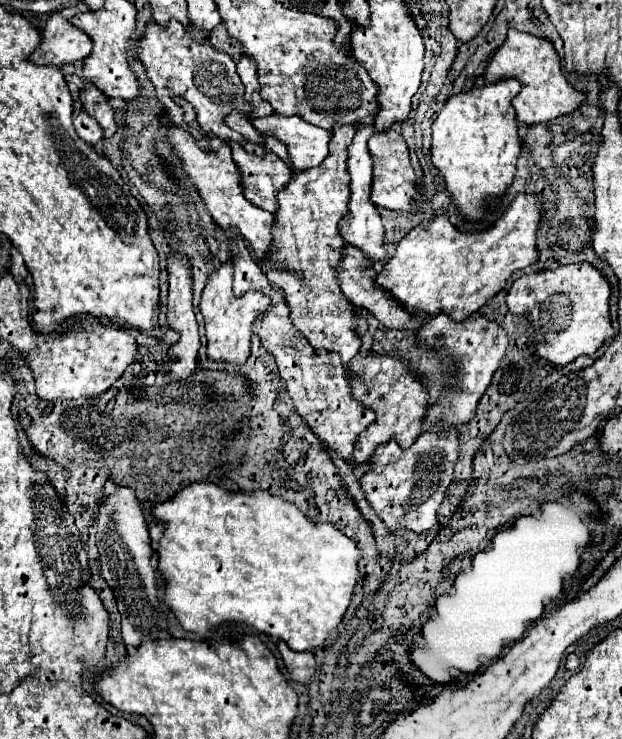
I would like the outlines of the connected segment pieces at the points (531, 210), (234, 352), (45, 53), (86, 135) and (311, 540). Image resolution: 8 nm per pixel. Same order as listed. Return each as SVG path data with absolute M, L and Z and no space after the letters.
M517 193L515 199L511 201L509 207L505 207L499 217L481 231L461 231L457 229L451 221L449 215L437 215L433 221L421 223L413 227L399 243L395 255L383 265L381 273L377 275L377 285L383 289L391 291L391 295L401 301L409 313L427 313L427 315L437 315L437 313L447 313L453 319L461 321L469 317L471 313L479 311L491 297L495 297L507 283L507 279L519 271L525 269L539 259L539 249L537 249L537 231L541 225L541 217L545 213L545 203L541 195L535 193Z
M223 261L219 269L215 269L201 295L201 315L205 319L205 337L207 337L207 357L215 361L231 361L243 363L249 357L249 341L251 341L251 323L257 315L261 315L269 307L269 297L259 291L247 291L241 297L233 295L233 261Z
M55 11L43 29L41 47L29 57L35 65L65 65L89 57L93 51L93 41L85 31L75 27L59 11Z
M87 111L77 113L77 115L73 117L73 125L75 125L77 135L79 135L81 139L85 139L87 143L93 143L93 145L95 145L97 141L103 139L103 131L101 131L99 123L97 123L91 115L87 115Z
M193 483L185 489L181 489L181 493L177 493L173 499L155 505L153 515L167 525L165 535L159 541L159 571L165 575L167 579L167 593L165 593L165 603L171 607L171 611L177 615L177 619L181 621L185 631L193 631L199 635L211 635L213 631L217 631L221 625L247 625L257 629L259 633L283 639L293 651L313 651L317 647L321 647L325 643L325 639L341 625L343 615L351 603L353 591L357 581L361 579L361 571L359 571L359 559L361 559L361 551L359 547L353 543L353 539L349 539L347 535L343 535L339 529L335 529L331 523L313 523L309 521L293 503L283 501L279 497L269 495L267 491L249 491L249 493L231 493L225 491L217 485L211 483Z

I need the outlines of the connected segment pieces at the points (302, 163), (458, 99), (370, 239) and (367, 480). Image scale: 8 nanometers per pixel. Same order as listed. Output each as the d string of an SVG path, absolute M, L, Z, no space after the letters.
M273 113L261 119L253 119L253 127L257 131L265 131L267 135L277 137L287 145L289 159L295 171L317 167L329 155L329 141L333 133L315 127L305 119Z
M477 77L471 87L451 95L445 101L445 107L439 113L439 117L433 121L433 143L431 143L433 165L441 171L457 209L469 221L481 219L483 199L501 197L515 177L515 163L521 151L521 137L519 137L519 121L515 119L515 109L511 107L511 99L519 91L521 91L521 83L517 79L509 77L509 79L499 79L495 83L485 83L483 77Z
M357 123L355 125L357 133L349 145L349 157L347 157L347 169L351 175L349 181L349 189L351 189L351 197L349 197L349 211L347 215L341 219L339 223L339 231L343 235L343 239L361 249L369 259L373 261L381 261L385 257L385 249L383 249L383 223L381 223L381 215L379 209L373 205L371 201L371 187L373 187L373 157L367 149L367 141L371 139L371 135L375 133L373 125L367 123Z
M441 427L425 431L407 449L403 449L397 439L391 439L375 449L371 457L373 471L361 477L361 487L377 517L381 517L391 531L407 527L415 533L423 533L437 523L437 509L453 481L453 469L459 455L459 431L455 427L447 433Z

